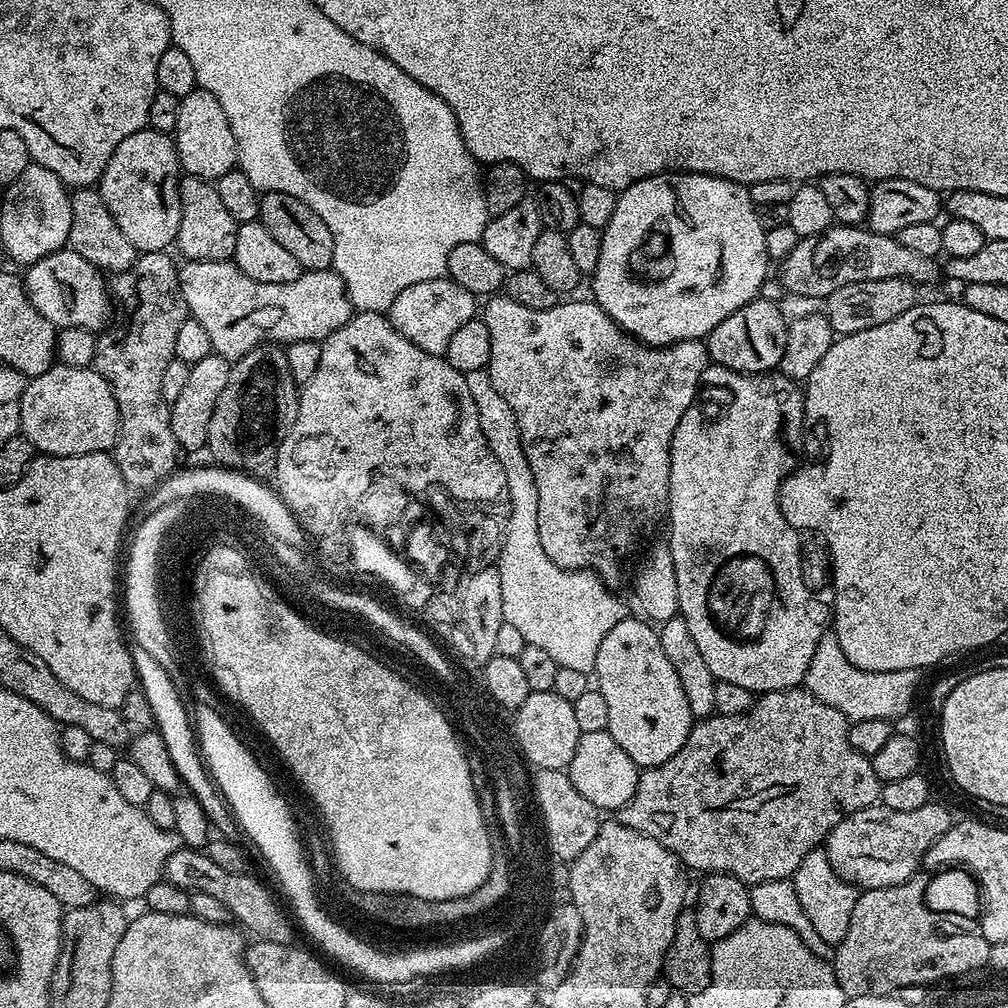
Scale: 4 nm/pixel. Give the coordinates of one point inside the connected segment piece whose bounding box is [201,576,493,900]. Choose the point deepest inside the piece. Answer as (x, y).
(386, 769)

